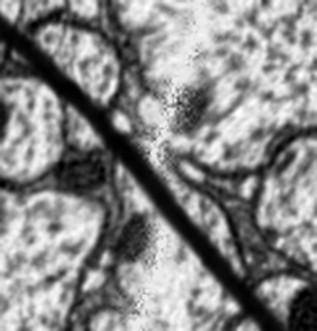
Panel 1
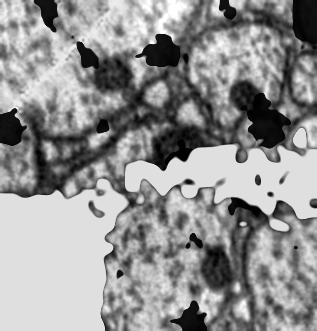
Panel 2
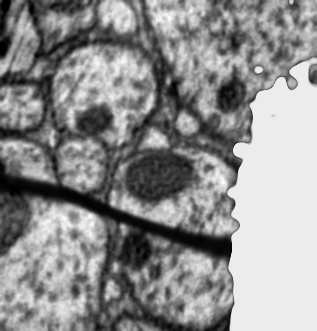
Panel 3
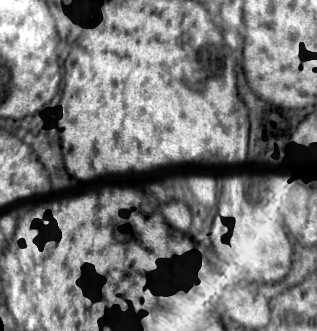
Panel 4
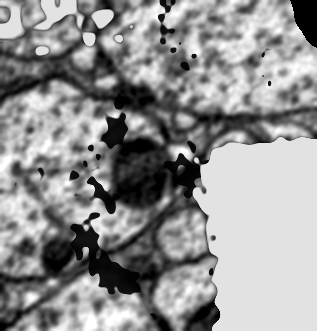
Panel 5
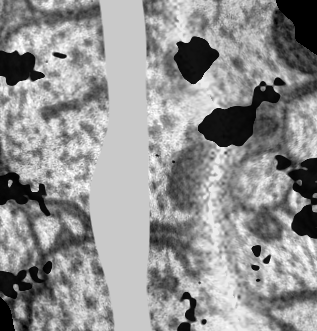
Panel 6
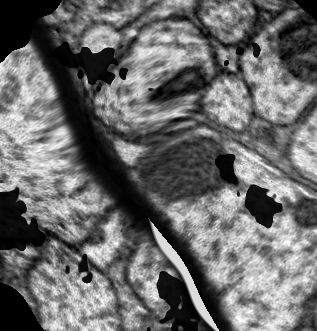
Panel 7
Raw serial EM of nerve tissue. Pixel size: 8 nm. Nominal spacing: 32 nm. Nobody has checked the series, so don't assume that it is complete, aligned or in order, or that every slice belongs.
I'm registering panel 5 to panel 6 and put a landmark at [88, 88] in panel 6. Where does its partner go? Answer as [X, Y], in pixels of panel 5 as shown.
[33, 206]

